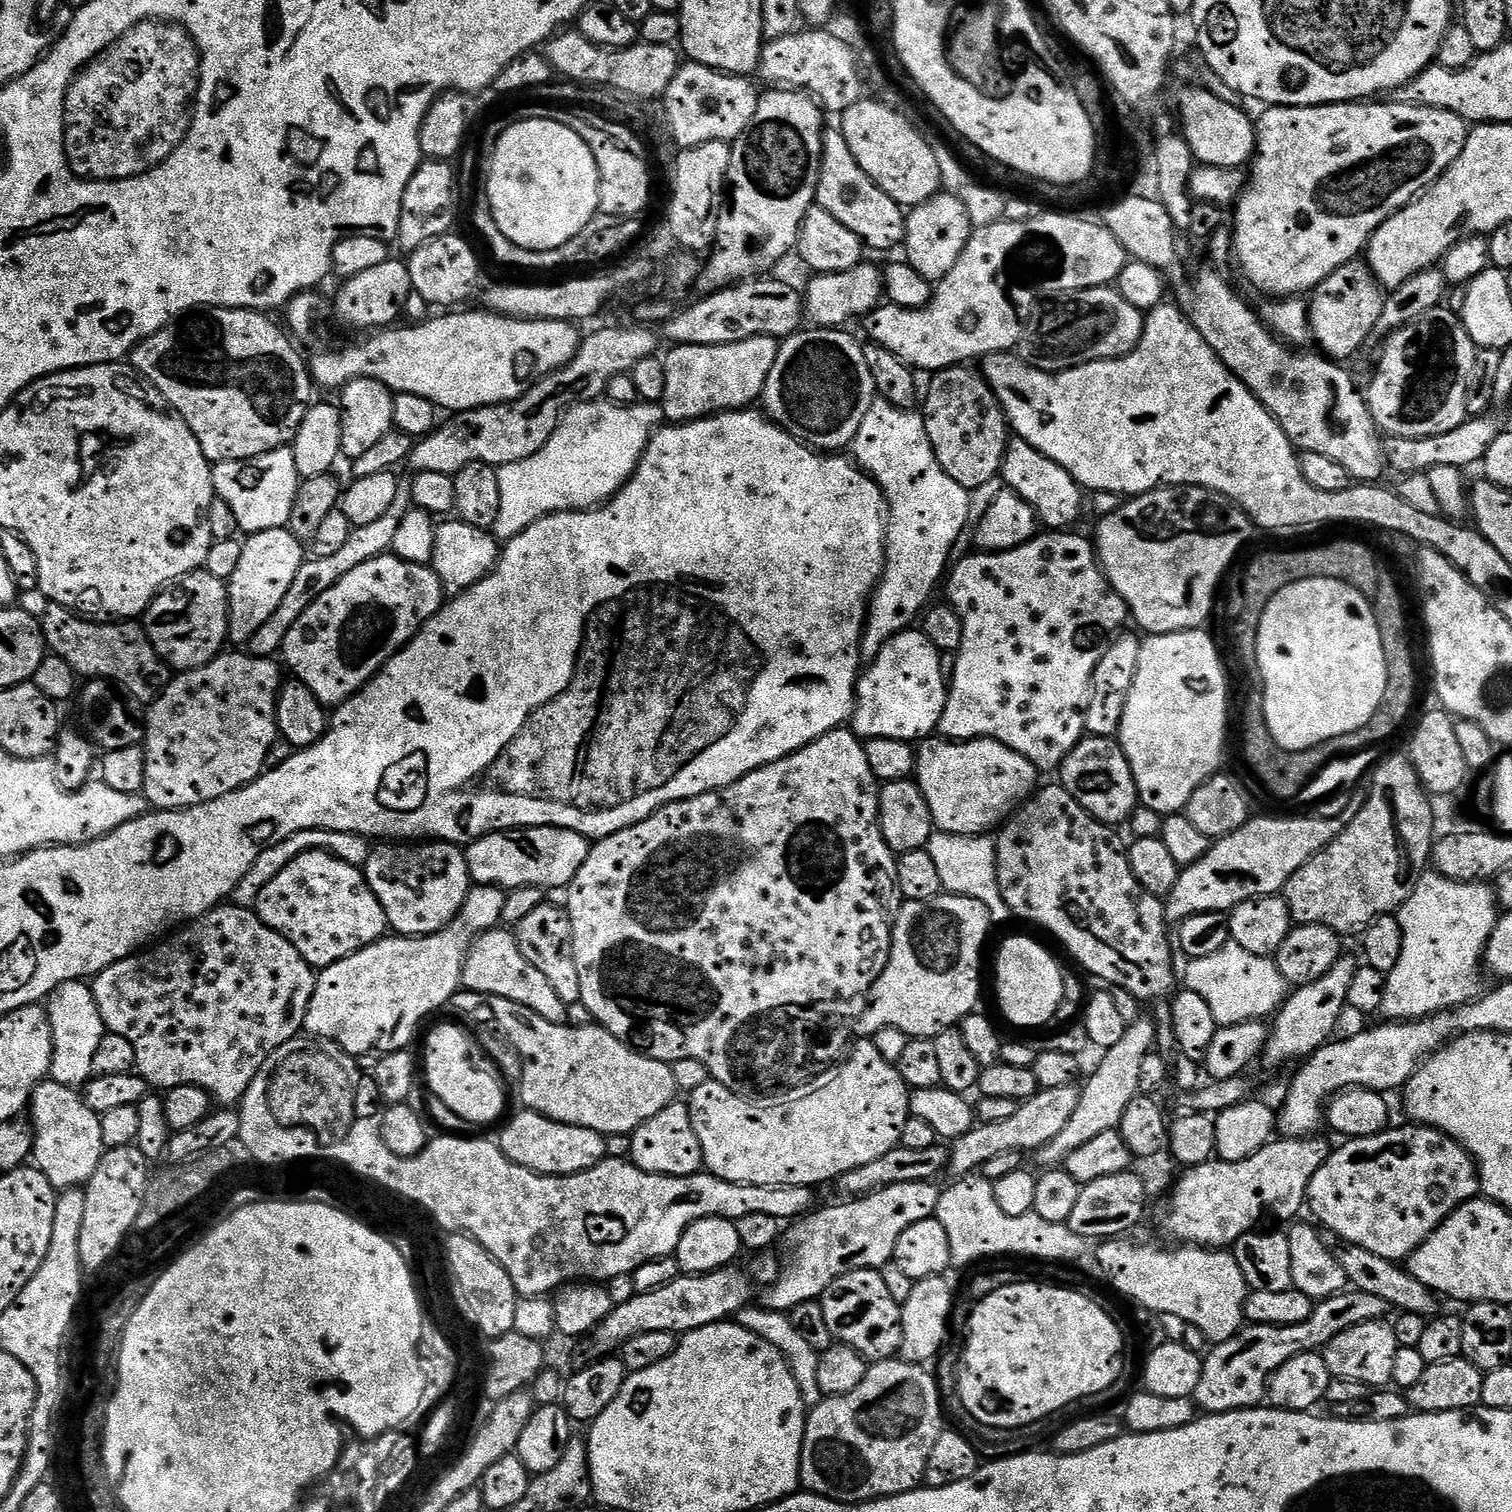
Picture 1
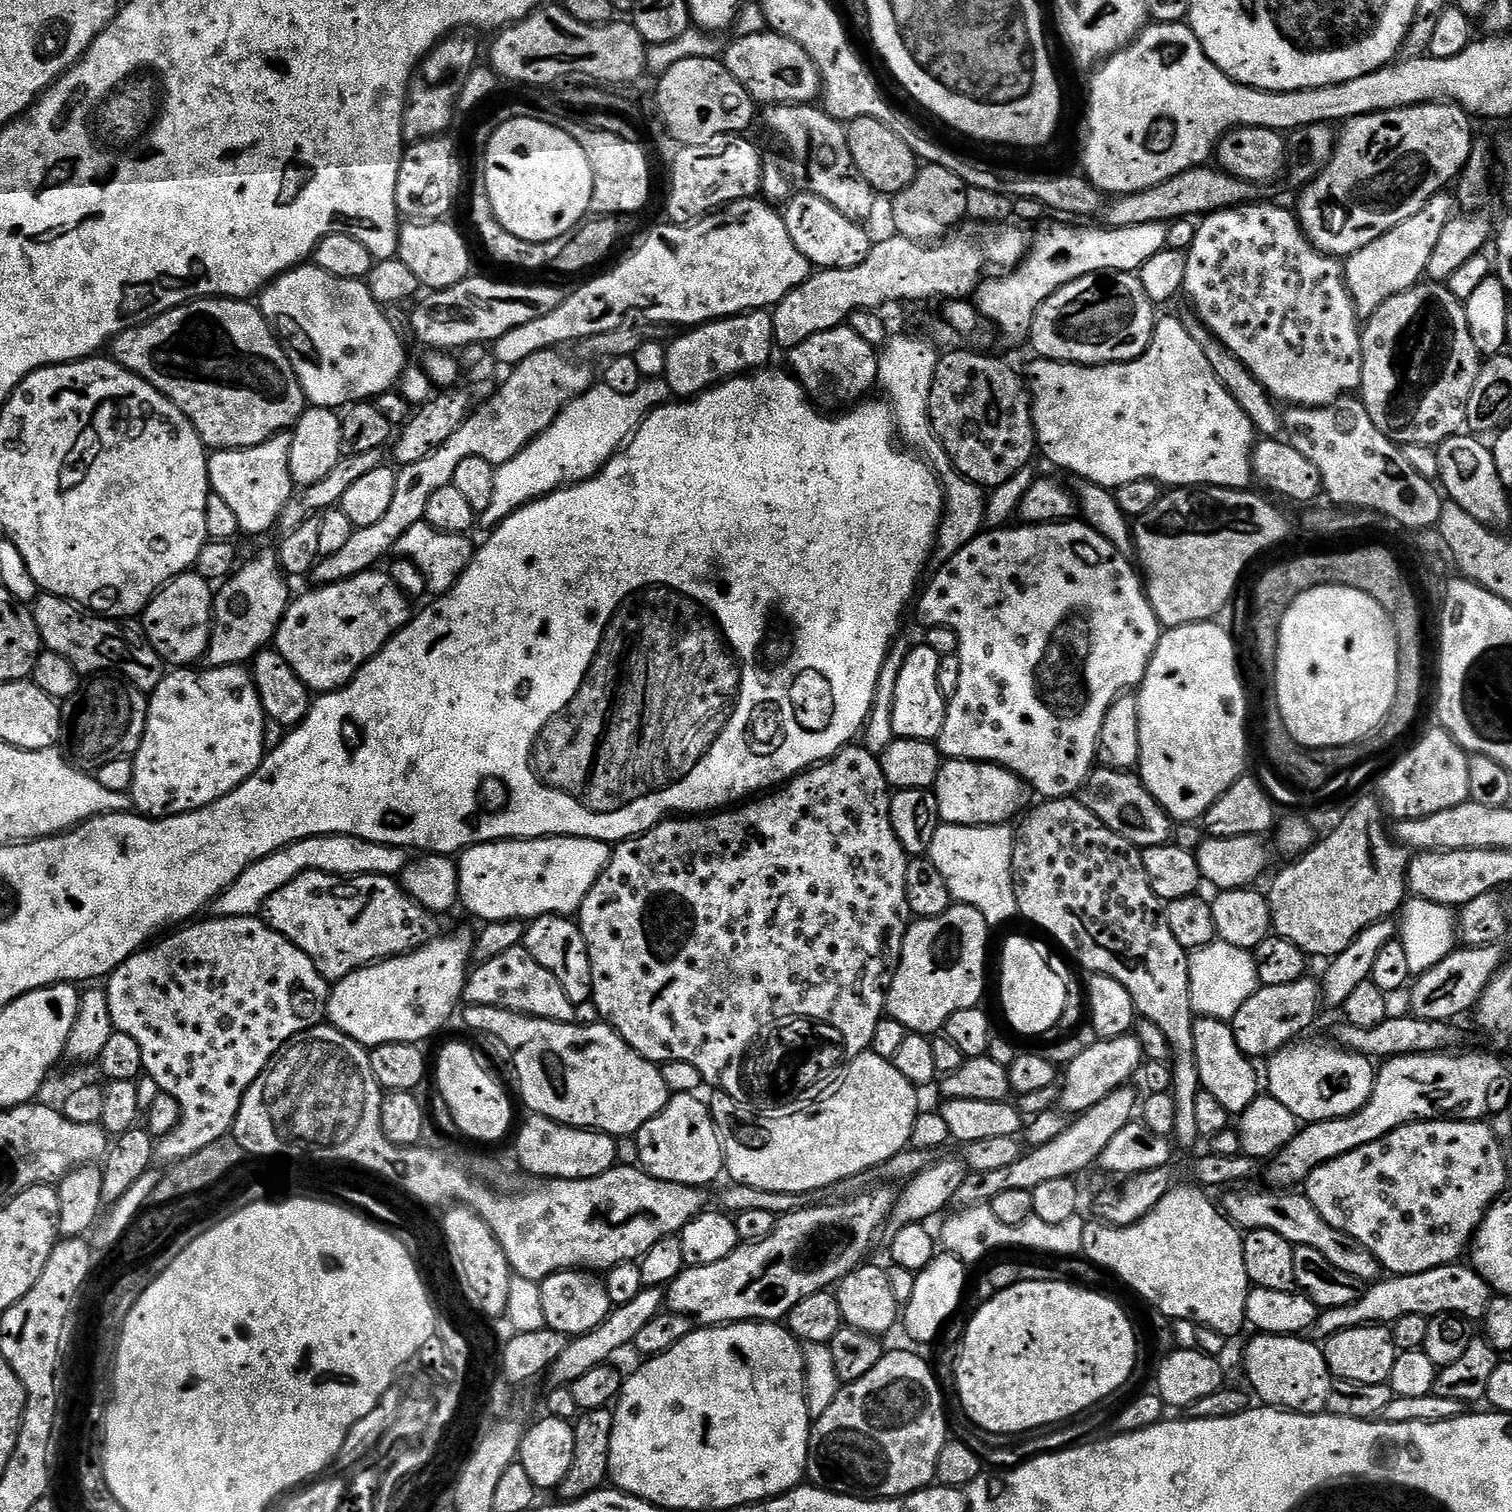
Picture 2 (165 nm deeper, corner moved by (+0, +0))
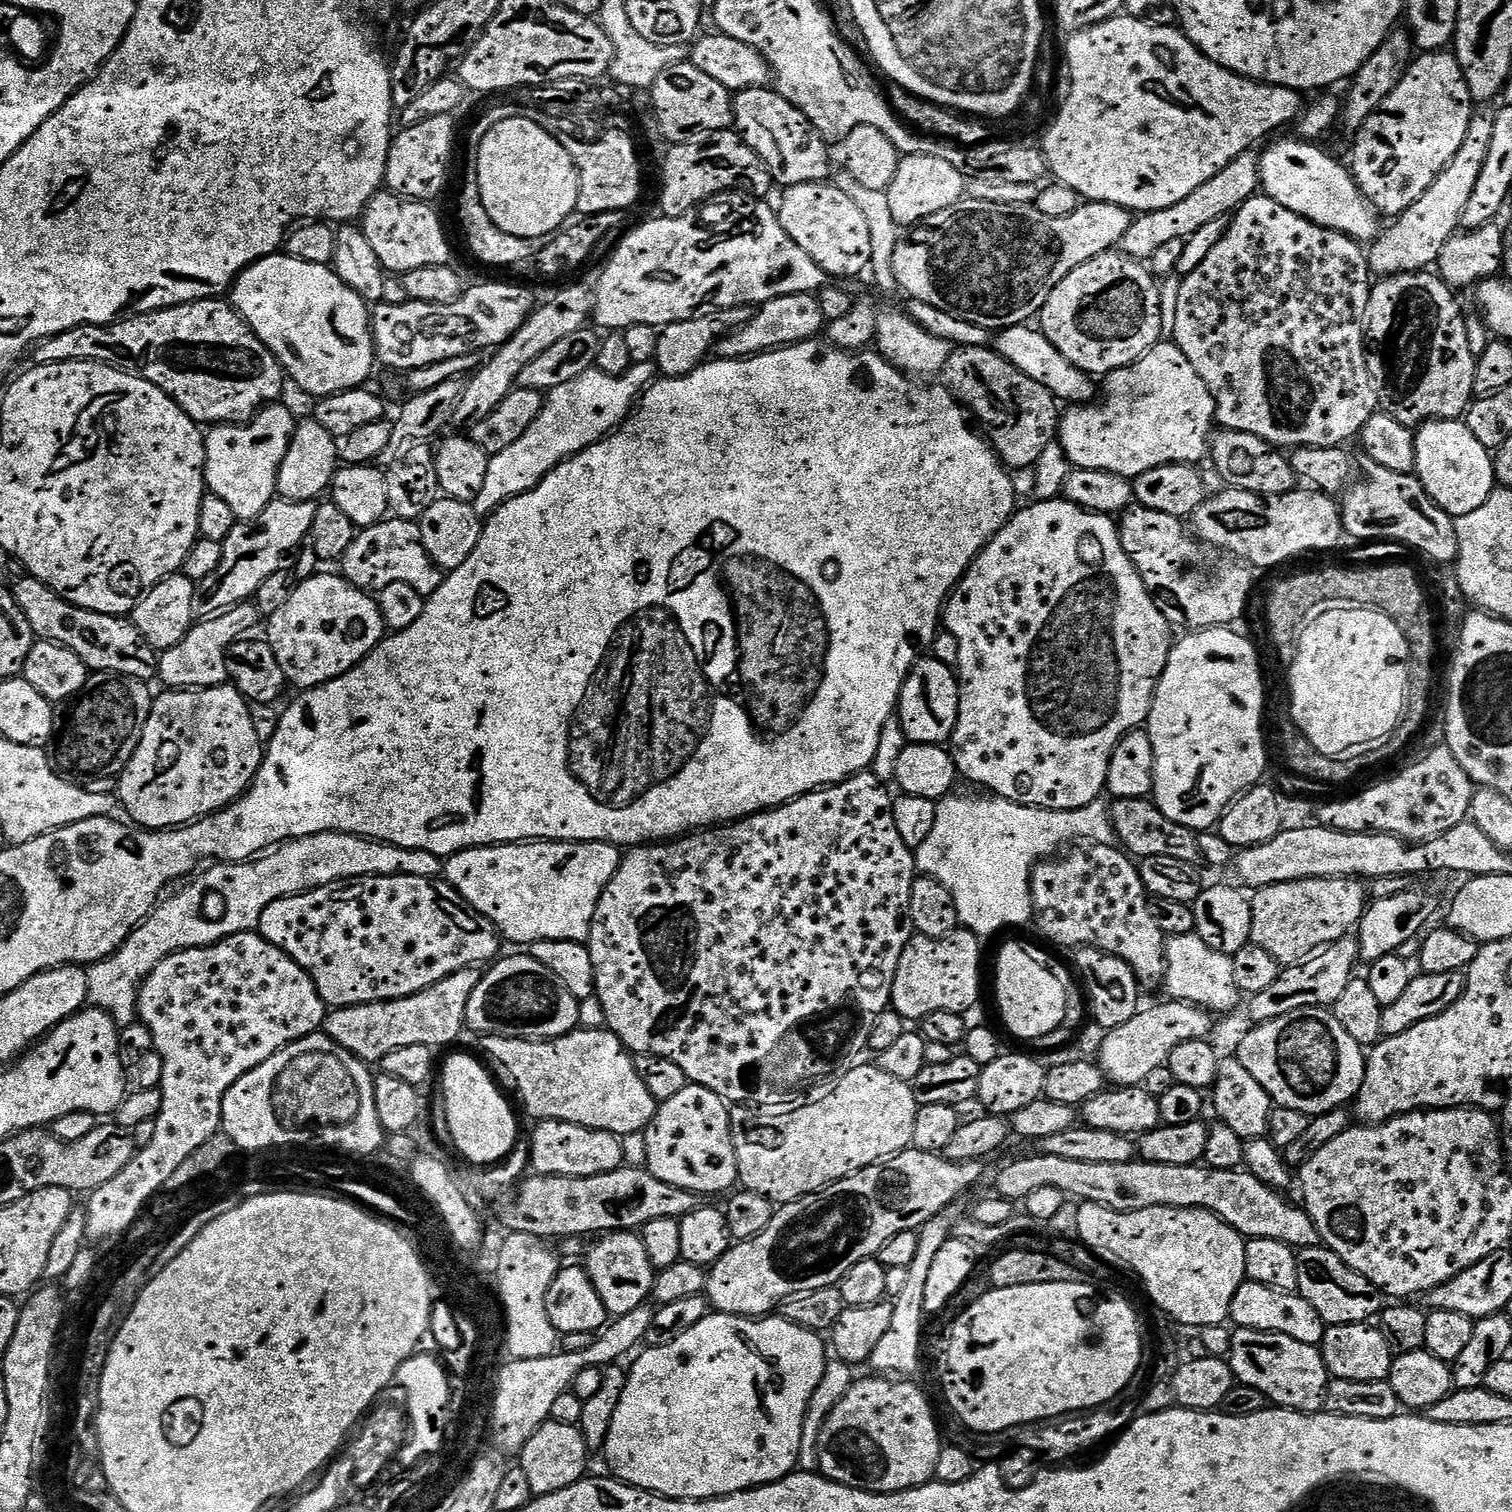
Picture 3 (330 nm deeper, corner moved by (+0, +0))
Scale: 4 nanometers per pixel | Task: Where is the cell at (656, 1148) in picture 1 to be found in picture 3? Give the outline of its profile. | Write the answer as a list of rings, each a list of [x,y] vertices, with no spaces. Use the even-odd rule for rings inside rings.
[[[689,1083],[688,1087],[682,1090],[682,1094],[674,1094],[674,1098],[663,1101],[657,1107],[656,1116],[649,1122],[644,1137],[648,1154],[647,1169],[654,1174],[654,1178],[662,1178],[662,1182],[670,1182],[670,1186],[701,1194],[724,1191],[727,1193],[737,1187],[740,1171],[732,1137],[729,1105],[722,1097],[706,1090],[701,1084]]]

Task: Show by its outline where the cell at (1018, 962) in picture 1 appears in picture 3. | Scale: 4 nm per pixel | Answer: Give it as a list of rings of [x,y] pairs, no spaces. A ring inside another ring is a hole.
[[[1008,944],[996,960],[996,1004],[1004,1024],[1020,1040],[1040,1040],[1064,1020],[1068,1012],[1068,992],[1064,984],[1020,944]]]

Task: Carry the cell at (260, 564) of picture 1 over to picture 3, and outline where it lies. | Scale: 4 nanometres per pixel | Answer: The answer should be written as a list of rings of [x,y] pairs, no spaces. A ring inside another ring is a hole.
[[[245,602],[243,604],[235,604],[226,612],[220,613],[219,616],[209,616],[201,619],[199,622],[193,623],[192,629],[186,634],[186,638],[182,638],[182,642],[178,642],[178,646],[174,646],[170,650],[159,653],[160,670],[158,673],[159,683],[164,683],[163,687],[168,690],[179,690],[181,688],[213,688],[219,684],[229,683],[228,671],[226,670],[226,654],[231,644],[238,643],[239,640],[245,639],[249,635],[248,632],[255,626],[259,620],[262,620],[262,613],[255,603]]]

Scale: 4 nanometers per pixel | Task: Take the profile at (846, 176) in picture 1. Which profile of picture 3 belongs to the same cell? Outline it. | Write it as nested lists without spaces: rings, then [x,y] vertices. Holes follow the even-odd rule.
[[[771,87],[751,88],[735,93],[732,114],[735,131],[740,133],[746,146],[750,146],[750,150],[754,150],[754,154],[758,154],[758,158],[764,162],[777,185],[789,188],[799,184],[819,184],[827,181],[833,175],[832,156],[828,153],[829,141],[825,140],[822,133],[812,125],[810,118],[806,118],[806,114],[802,114],[802,110],[795,108],[789,100],[782,98],[780,93]]]

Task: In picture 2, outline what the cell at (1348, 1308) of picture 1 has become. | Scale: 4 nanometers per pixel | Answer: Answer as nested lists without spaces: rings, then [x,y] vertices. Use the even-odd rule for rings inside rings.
[[[1464,1262],[1443,1264],[1434,1270],[1422,1270],[1422,1274],[1389,1275],[1369,1283],[1358,1302],[1350,1306],[1323,1309],[1316,1317],[1314,1332],[1320,1335],[1321,1341],[1326,1341],[1342,1330],[1365,1328],[1368,1324],[1391,1326],[1395,1320],[1406,1314],[1422,1314],[1429,1318],[1438,1314],[1450,1314],[1463,1316],[1469,1322],[1480,1322],[1484,1319],[1484,1311],[1493,1295],[1492,1289],[1476,1273],[1475,1268]]]

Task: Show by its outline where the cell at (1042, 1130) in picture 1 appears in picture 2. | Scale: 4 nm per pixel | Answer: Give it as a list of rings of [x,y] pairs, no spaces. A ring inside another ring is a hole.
[[[1135,1035],[1119,1036],[1113,1040],[1097,1039],[1096,1044],[1090,1046],[1090,1050],[1078,1054],[1078,1058],[1074,1058],[1074,1062],[1070,1062],[1063,1069],[1062,1083],[1058,1088],[1059,1107],[1065,1113],[1079,1114],[1090,1110],[1090,1106],[1098,1106],[1102,1098],[1125,1087],[1131,1081],[1128,1079],[1135,1072],[1137,1075],[1141,1071],[1144,1059],[1144,1051],[1136,1041]]]

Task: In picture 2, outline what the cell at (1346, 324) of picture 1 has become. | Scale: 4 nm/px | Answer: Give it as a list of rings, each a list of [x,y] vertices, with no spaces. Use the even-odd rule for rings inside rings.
[[[1448,190],[1436,192],[1428,199],[1426,206],[1418,210],[1418,214],[1406,218],[1406,222],[1398,222],[1398,226],[1382,234],[1382,238],[1374,238],[1370,246],[1362,246],[1362,250],[1343,261],[1344,281],[1352,295],[1357,317],[1372,316],[1378,310],[1378,306],[1382,306],[1382,302],[1421,283],[1428,270],[1430,253],[1434,250],[1438,237],[1442,235],[1446,222],[1452,219],[1453,215],[1453,193]]]

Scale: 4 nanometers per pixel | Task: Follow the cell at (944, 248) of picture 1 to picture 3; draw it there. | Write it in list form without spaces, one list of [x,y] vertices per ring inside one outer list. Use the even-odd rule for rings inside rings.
[[[926,154],[901,156],[898,174],[887,190],[890,198],[890,214],[901,229],[908,230],[922,224],[926,218],[960,203],[966,196],[966,178],[943,158],[929,158]]]

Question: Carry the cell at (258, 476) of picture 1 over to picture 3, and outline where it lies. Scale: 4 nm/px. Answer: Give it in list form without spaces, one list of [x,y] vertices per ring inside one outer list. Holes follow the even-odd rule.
[[[277,402],[263,408],[253,420],[246,424],[218,424],[207,429],[204,438],[206,462],[204,463],[204,482],[207,491],[218,494],[234,510],[237,521],[249,520],[262,510],[271,500],[277,499],[278,474],[282,466],[282,458],[286,458],[286,450],[290,450],[292,436],[296,432],[298,416],[295,416],[284,402]]]

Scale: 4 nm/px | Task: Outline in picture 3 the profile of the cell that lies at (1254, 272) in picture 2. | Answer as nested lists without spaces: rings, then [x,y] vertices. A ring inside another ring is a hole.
[[[1257,194],[1250,197],[1242,207],[1236,209],[1234,215],[1231,217],[1226,234],[1222,238],[1222,242],[1218,242],[1218,246],[1214,246],[1214,250],[1210,250],[1210,254],[1206,254],[1206,258],[1202,258],[1202,266],[1198,266],[1198,270],[1194,270],[1189,276],[1183,277],[1179,283],[1180,289],[1176,292],[1176,317],[1173,320],[1171,317],[1170,320],[1170,332],[1172,328],[1171,339],[1182,350],[1182,354],[1186,354],[1186,358],[1190,358],[1190,366],[1194,366],[1194,370],[1198,370],[1202,382],[1206,382],[1210,394],[1216,399],[1216,418],[1221,429],[1229,432],[1249,432],[1258,438],[1262,438],[1267,444],[1281,450],[1293,450],[1301,447],[1339,448],[1347,445],[1347,440],[1355,441],[1359,437],[1360,431],[1366,426],[1366,422],[1378,411],[1378,405],[1376,402],[1376,391],[1372,385],[1370,370],[1368,369],[1368,349],[1366,347],[1366,317],[1368,315],[1368,303],[1370,302],[1374,280],[1370,275],[1365,249],[1357,241],[1353,240],[1350,236],[1342,235],[1341,232],[1335,232],[1329,228],[1318,226],[1314,222],[1310,222],[1306,218],[1294,214],[1294,210],[1286,210],[1286,206],[1278,206],[1278,202],[1274,202],[1269,196]]]

